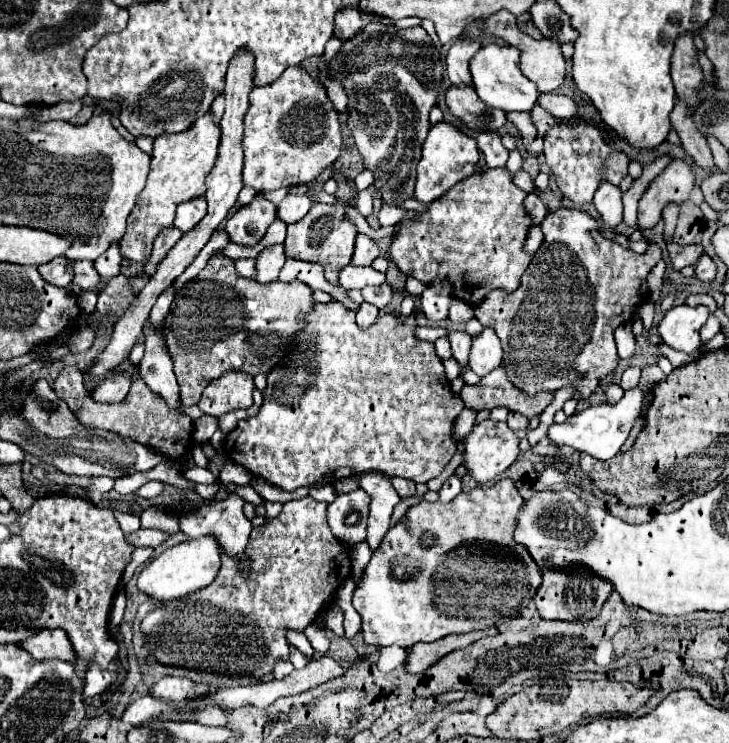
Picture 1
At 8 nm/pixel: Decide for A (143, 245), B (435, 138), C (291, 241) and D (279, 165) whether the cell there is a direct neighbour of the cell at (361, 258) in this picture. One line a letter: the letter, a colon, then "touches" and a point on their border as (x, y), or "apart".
A: apart
B: apart
C: touches (354, 247)
D: apart

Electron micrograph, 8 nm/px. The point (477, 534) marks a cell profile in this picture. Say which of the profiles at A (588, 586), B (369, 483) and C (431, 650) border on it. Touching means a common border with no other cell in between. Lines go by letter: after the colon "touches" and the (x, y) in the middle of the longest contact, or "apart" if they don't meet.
A: touches (538, 586)
B: touches (382, 540)
C: touches (450, 634)

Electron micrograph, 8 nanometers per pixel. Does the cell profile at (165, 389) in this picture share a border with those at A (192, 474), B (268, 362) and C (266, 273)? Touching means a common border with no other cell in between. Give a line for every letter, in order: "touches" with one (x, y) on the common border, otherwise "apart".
A: apart
B: touches (177, 382)
C: apart

